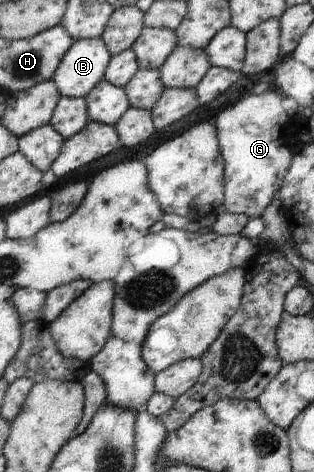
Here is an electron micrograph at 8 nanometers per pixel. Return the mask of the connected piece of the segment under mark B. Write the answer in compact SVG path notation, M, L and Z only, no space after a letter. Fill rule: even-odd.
M102 38L74 41L53 76L60 97L85 98L104 79L111 57Z

